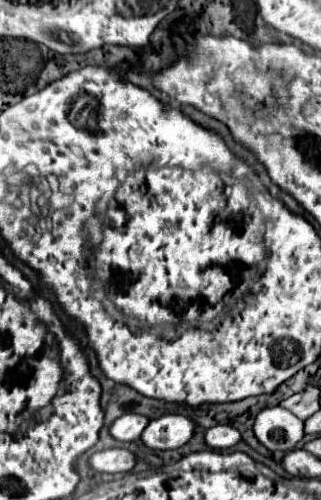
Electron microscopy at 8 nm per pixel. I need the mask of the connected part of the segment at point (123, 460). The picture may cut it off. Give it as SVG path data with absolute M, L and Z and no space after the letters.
M110 448L110 450L102 450L102 452L94 452L90 458L90 466L94 470L108 472L108 474L130 472L136 466L136 462L138 462L136 454L126 448Z

